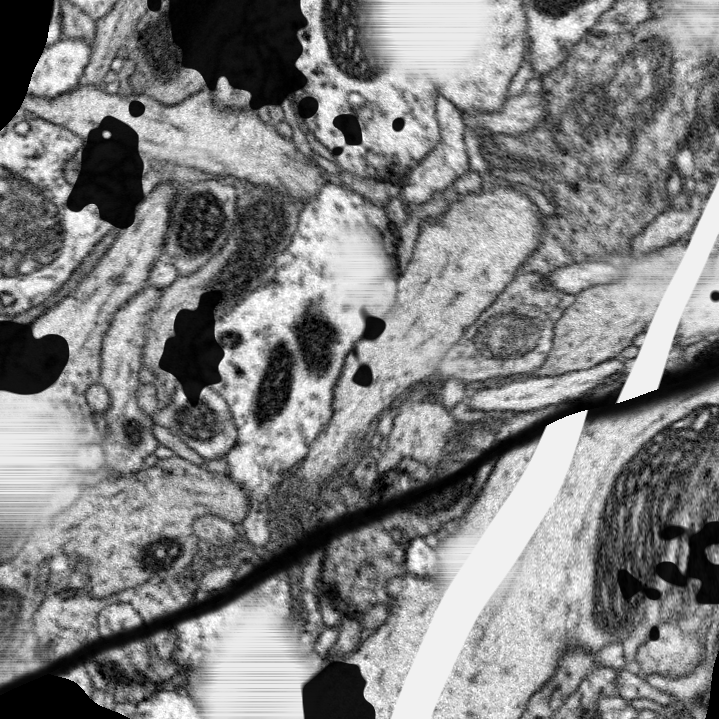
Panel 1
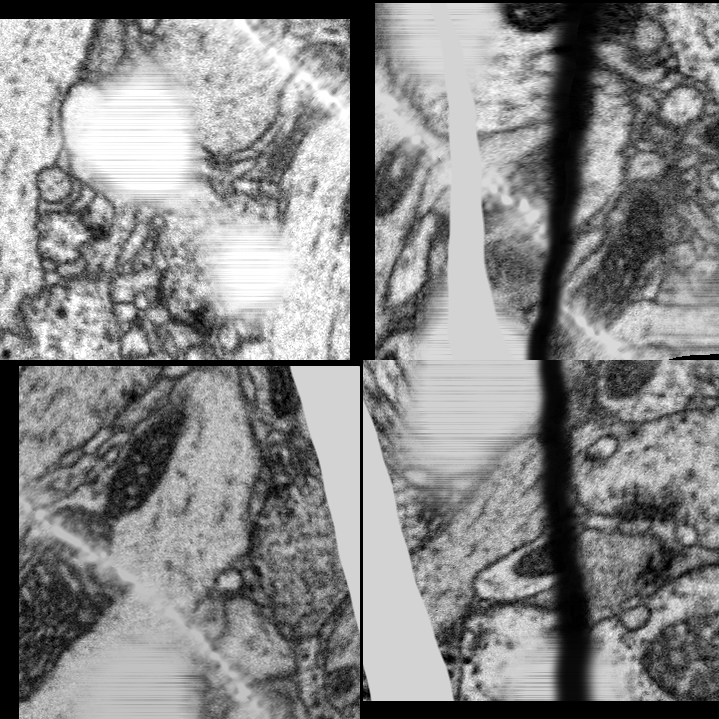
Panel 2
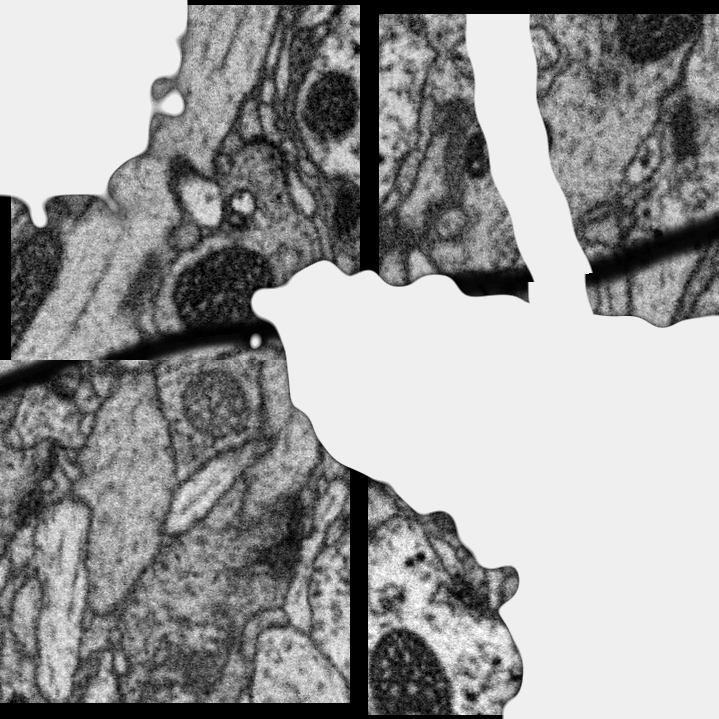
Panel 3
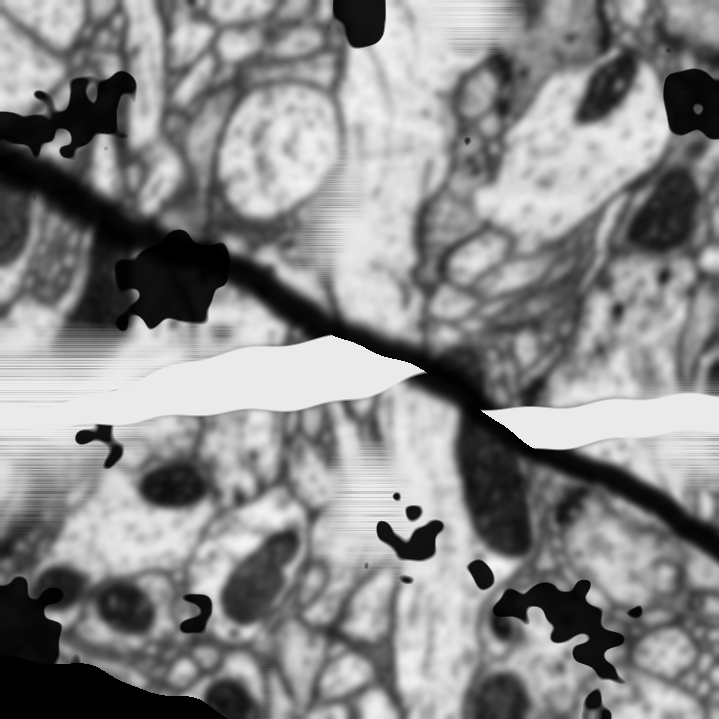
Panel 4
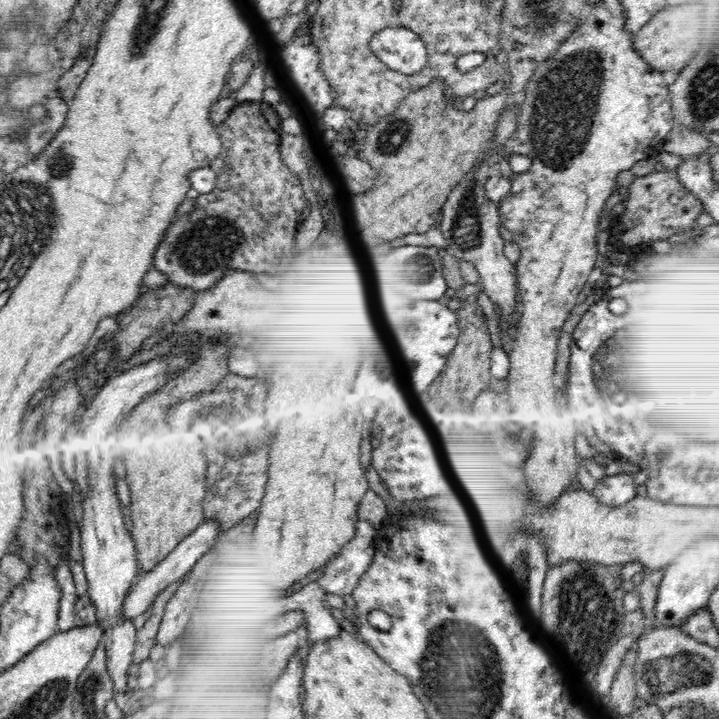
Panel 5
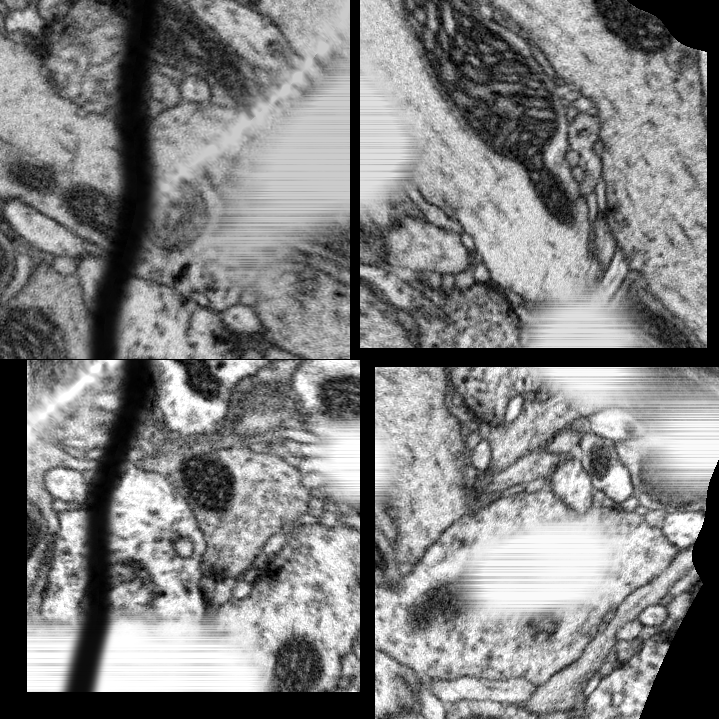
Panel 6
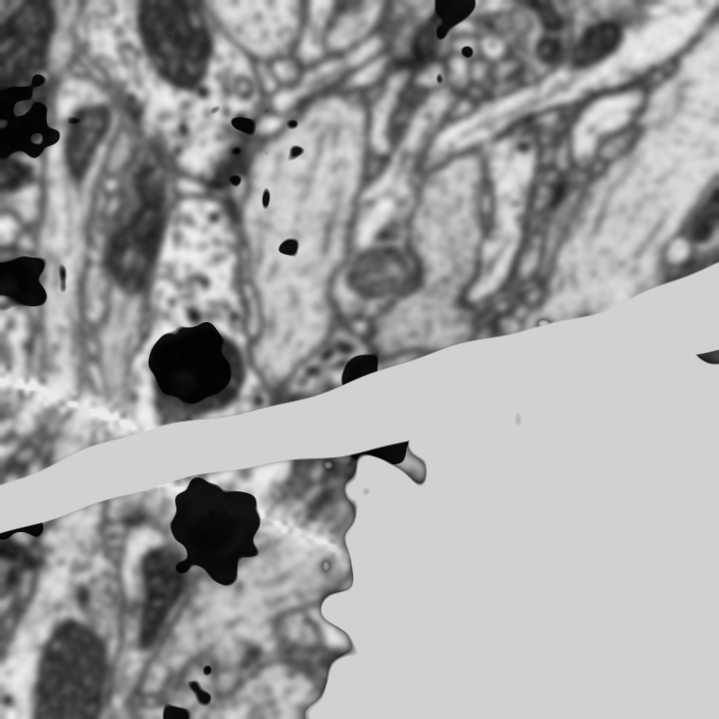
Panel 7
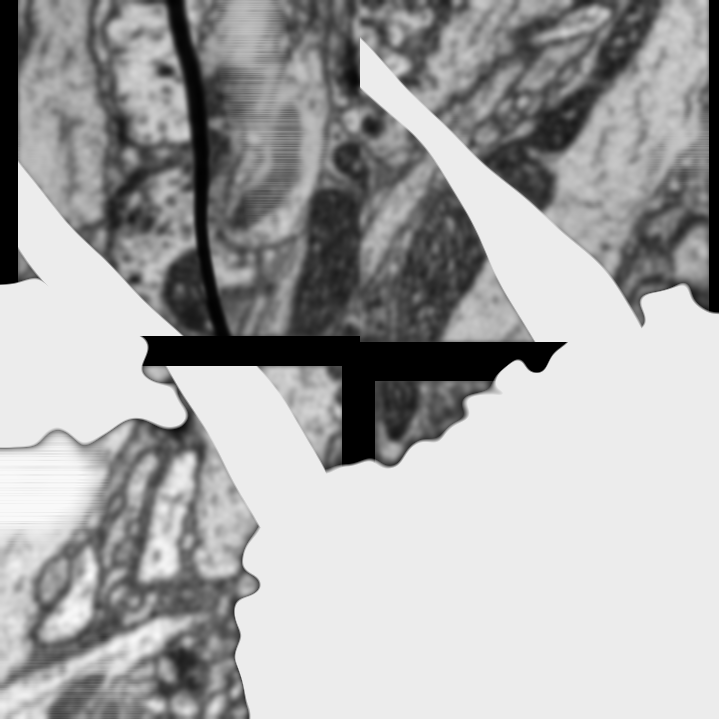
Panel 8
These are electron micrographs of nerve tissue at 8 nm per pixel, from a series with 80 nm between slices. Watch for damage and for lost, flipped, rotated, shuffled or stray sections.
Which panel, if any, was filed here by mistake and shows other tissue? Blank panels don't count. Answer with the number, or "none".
4

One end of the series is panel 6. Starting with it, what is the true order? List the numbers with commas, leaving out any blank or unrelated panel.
6, 2, 8, 7, 5, 1, 3

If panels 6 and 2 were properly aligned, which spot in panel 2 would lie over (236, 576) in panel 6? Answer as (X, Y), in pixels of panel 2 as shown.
(666, 549)

